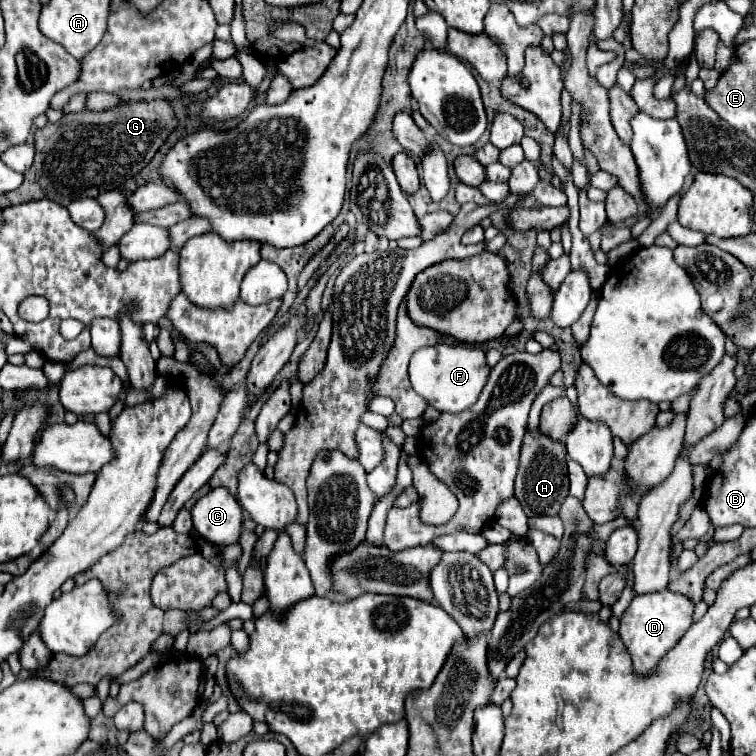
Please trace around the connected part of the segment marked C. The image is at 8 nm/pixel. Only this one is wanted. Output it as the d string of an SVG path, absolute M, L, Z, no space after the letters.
M218 487L206 493L192 507L196 531L216 545L238 543L242 535L242 507L228 489Z

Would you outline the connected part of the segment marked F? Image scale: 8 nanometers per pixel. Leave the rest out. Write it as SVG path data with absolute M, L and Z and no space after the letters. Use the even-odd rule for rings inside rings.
M440 343L434 347L418 349L410 359L410 381L418 395L422 395L428 405L442 413L460 413L474 405L488 381L492 367L486 363L486 353L478 347L460 347Z

